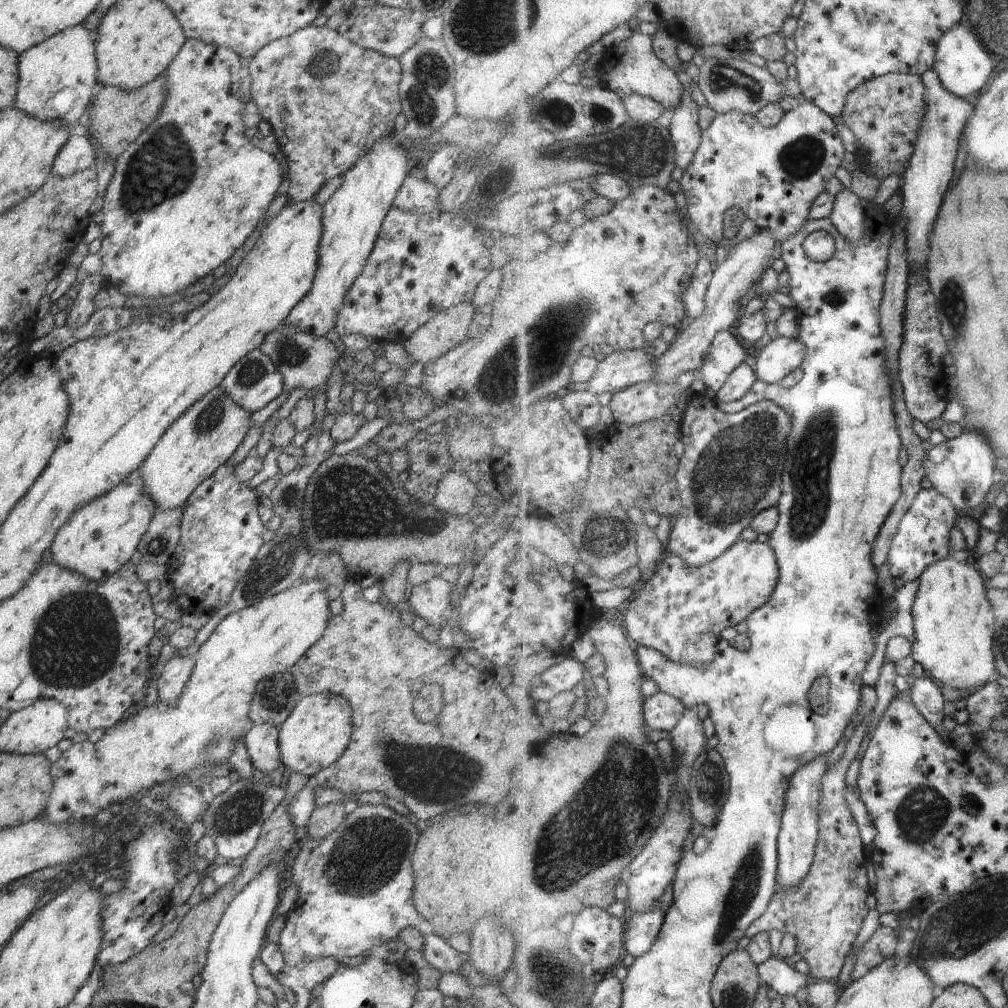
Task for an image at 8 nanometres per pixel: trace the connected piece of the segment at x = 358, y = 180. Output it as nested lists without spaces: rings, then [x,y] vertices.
[[[395,132],[374,145],[357,160],[354,167],[347,169],[342,174],[342,185],[323,205],[318,268],[313,287],[284,320],[293,329],[320,337],[333,337],[335,323],[347,292],[362,272],[381,231],[384,217],[392,208],[396,193],[408,176],[411,162],[406,159],[407,151],[404,147],[394,143],[394,135]]]

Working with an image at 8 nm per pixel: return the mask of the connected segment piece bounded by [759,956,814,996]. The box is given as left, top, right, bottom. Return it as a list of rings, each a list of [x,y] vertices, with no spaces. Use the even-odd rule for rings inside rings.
[[[781,956],[772,957],[759,965],[759,971],[764,983],[784,996],[794,996],[814,981],[810,975],[805,975],[790,966]]]

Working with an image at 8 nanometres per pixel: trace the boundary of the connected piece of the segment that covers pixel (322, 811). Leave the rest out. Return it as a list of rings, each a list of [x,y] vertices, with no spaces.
[[[330,803],[316,807],[306,825],[307,836],[315,839],[328,836],[346,820],[349,809],[344,803]]]

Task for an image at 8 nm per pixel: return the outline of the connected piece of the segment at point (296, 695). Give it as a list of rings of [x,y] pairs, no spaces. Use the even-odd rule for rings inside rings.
[[[273,674],[259,680],[250,703],[249,719],[254,725],[269,724],[281,729],[302,695],[290,674]],[[268,704],[268,708],[264,708]]]

